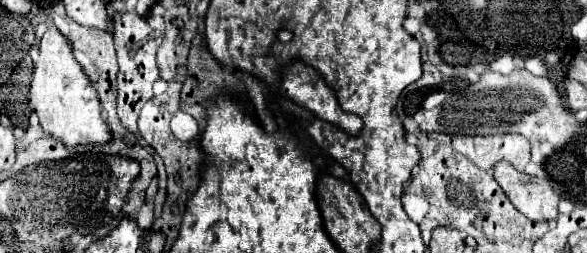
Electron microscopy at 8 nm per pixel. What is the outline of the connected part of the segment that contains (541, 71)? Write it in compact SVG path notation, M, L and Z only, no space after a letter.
M527 57L524 62L525 69L537 77L546 77L547 68L538 57Z

